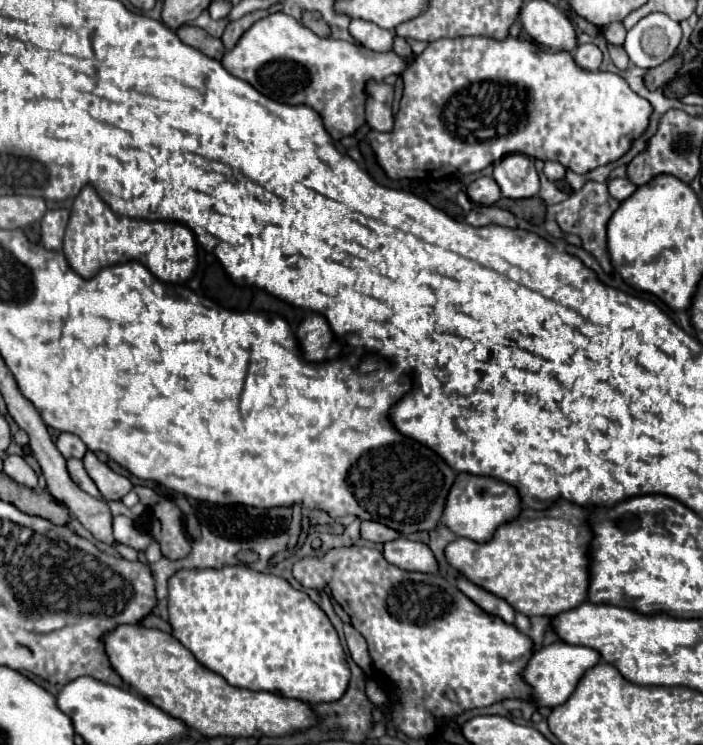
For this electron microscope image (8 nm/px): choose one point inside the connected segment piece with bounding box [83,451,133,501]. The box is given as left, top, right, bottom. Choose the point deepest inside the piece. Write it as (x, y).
(113, 486)

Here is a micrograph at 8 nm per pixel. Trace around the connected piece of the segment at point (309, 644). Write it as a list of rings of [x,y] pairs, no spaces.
[[[223,565],[221,569],[179,569],[177,573],[173,573],[168,581],[168,622],[173,627],[173,635],[211,671],[223,675],[227,679],[227,683],[231,683],[233,687],[243,687],[243,689],[251,689],[251,691],[271,691],[271,693],[279,693],[285,697],[293,697],[293,699],[301,699],[307,703],[323,703],[323,701],[337,701],[341,699],[341,695],[345,693],[347,685],[351,678],[349,665],[341,647],[341,641],[337,637],[335,627],[331,625],[329,617],[325,615],[325,611],[303,591],[297,591],[289,585],[287,579],[277,577],[277,575],[269,575],[269,573],[259,573],[253,571],[249,567],[241,567],[241,565]]]

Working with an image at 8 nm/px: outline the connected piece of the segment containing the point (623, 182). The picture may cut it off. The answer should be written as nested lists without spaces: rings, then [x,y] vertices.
[[[611,179],[609,181],[609,193],[617,201],[625,201],[637,187],[629,179]]]

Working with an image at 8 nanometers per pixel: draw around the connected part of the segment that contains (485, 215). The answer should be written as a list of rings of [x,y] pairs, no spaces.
[[[473,205],[473,209],[467,213],[467,223],[473,227],[483,227],[483,225],[503,225],[503,227],[517,227],[517,221],[513,217],[513,213],[499,209],[495,205],[483,207],[483,205]]]

